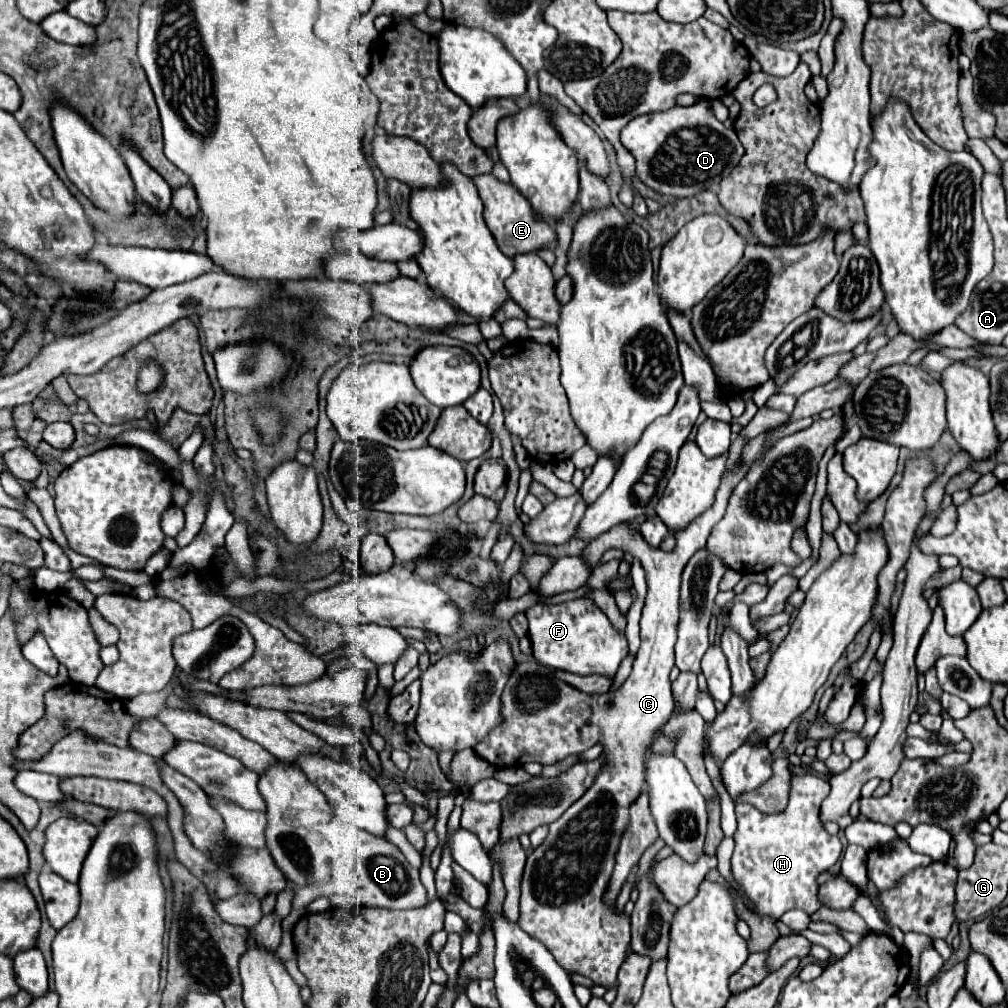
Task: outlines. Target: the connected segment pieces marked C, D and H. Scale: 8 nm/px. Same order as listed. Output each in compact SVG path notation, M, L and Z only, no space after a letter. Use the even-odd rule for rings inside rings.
M763 432L745 446L741 464L733 474L723 474L715 504L695 518L687 530L675 534L677 546L673 552L651 548L641 534L633 532L629 522L613 526L613 530L601 534L583 550L581 558L589 568L599 564L605 550L621 548L625 554L639 558L647 572L647 596L639 620L641 646L633 670L621 688L591 696L557 680L555 670L549 666L541 666L535 660L521 662L515 666L501 694L501 724L485 736L485 742L473 748L495 770L501 770L519 768L527 762L545 766L569 754L589 750L597 742L605 746L609 764L599 772L593 786L549 826L543 844L527 856L521 884L519 926L531 938L537 938L563 968L589 976L595 984L607 988L617 984L617 972L631 940L631 924L625 912L603 904L603 894L615 866L621 834L629 824L629 806L645 788L645 756L673 712L669 672L675 664L673 646L677 640L681 570L685 562L705 546L713 526L723 518L731 496L729 492L747 474L751 462L769 450L765 436Z
M697 100L693 106L687 108L675 106L667 112L637 116L621 130L621 144L635 156L637 178L655 192L675 198L689 198L699 194L701 190L709 190L713 184L721 182L721 178L727 176L743 156L743 146L735 130L727 128L713 116L711 100Z
M799 774L791 780L791 798L785 812L764 814L749 804L737 804L737 832L735 852L731 858L733 878L743 892L755 902L755 912L781 918L783 912L801 908L813 914L821 908L817 898L817 876L827 872L841 856L841 842L831 836L819 820L821 802L829 796L829 782L813 776Z

